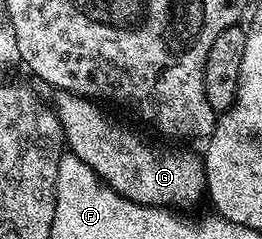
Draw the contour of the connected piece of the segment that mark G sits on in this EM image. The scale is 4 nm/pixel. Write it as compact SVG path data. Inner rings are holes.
M72 93L54 94L53 108L57 119L63 128L63 140L66 148L81 163L85 163L92 171L106 183L113 187L125 199L129 199L138 205L157 205L170 207L175 211L191 211L195 204L204 200L207 191L207 167L202 156L190 153L187 149L162 149L159 145L150 145L142 141L131 129L118 125L111 117L102 113L100 106L88 97L78 97Z

